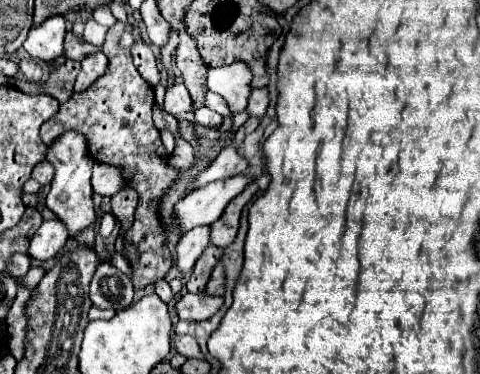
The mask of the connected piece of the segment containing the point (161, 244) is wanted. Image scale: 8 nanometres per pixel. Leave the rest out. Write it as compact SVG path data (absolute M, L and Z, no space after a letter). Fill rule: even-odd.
M115 23L103 45L103 53L109 59L107 71L85 91L73 93L73 97L61 103L57 115L41 125L41 139L51 145L57 133L77 131L87 139L89 155L105 165L119 167L127 177L127 185L139 195L139 209L135 211L135 223L123 237L125 259L133 271L133 287L143 289L159 279L165 279L173 265L173 255L167 249L167 233L159 217L159 203L169 187L177 181L177 169L169 165L169 153L161 143L159 131L153 125L151 113L155 103L153 87L137 73L131 51L121 49L123 23Z

